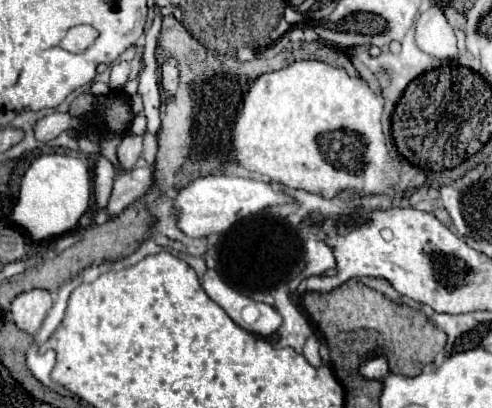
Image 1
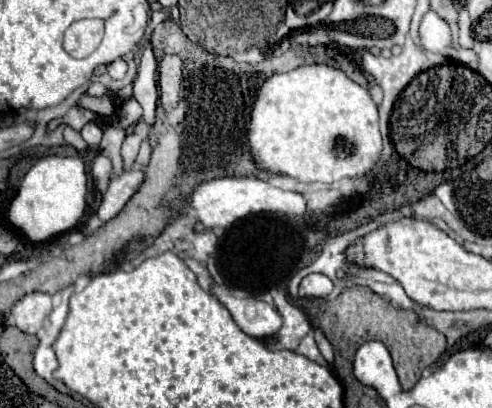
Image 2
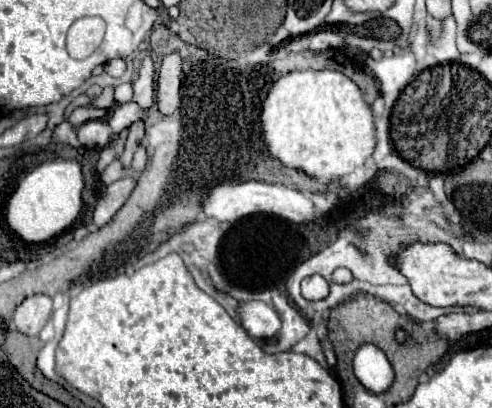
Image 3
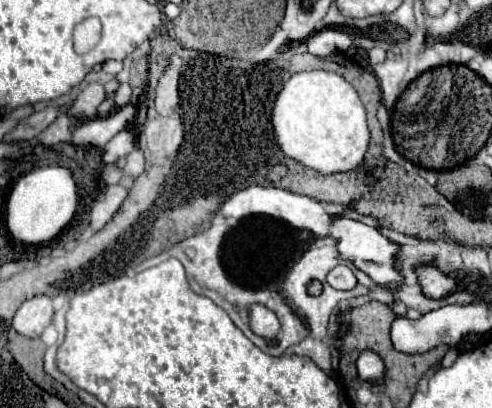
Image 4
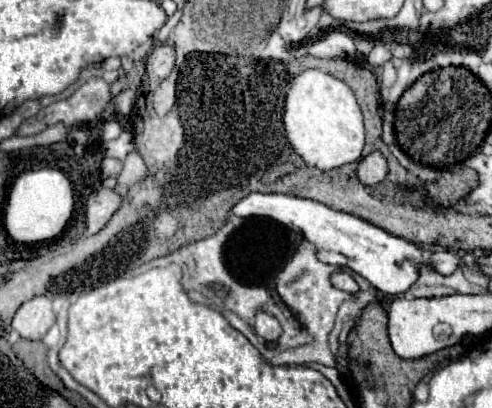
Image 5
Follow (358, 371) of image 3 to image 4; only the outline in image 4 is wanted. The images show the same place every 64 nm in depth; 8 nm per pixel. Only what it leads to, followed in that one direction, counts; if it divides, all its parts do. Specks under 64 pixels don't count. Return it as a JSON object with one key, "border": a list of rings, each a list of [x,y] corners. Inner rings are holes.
{"border":[[[364,350],[358,360],[356,360],[356,370],[358,376],[370,384],[382,384],[384,382],[384,374],[386,374],[386,366],[384,360],[372,352],[372,350]]]}

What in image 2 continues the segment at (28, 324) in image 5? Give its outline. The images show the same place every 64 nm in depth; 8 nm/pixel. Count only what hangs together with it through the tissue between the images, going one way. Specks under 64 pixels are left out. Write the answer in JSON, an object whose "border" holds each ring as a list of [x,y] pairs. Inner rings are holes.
{"border":[[[44,292],[26,294],[12,306],[16,328],[28,334],[36,334],[50,312],[52,312],[52,296]]]}

